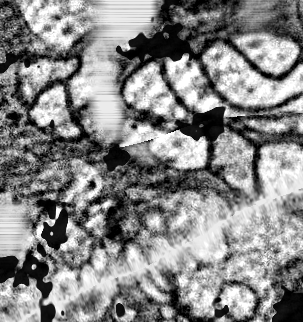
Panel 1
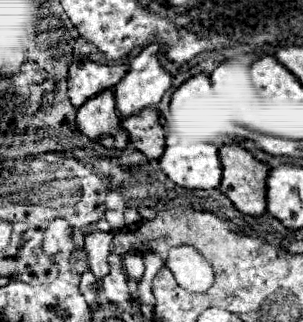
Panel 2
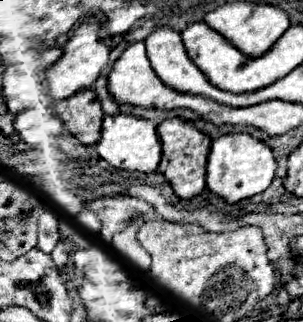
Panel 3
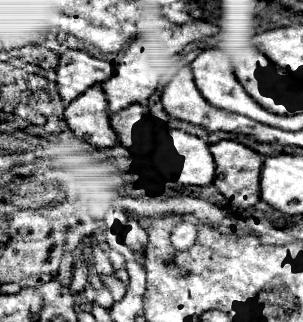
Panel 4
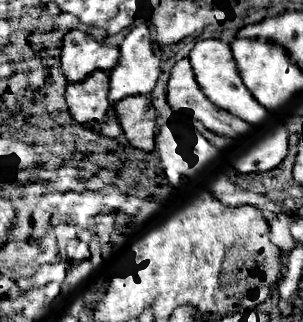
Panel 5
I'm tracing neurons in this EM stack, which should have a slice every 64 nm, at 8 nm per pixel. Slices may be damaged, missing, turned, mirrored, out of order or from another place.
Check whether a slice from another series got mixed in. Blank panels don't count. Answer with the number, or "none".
none

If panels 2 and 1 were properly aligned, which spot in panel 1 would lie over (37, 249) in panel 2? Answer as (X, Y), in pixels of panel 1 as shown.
(33, 237)

